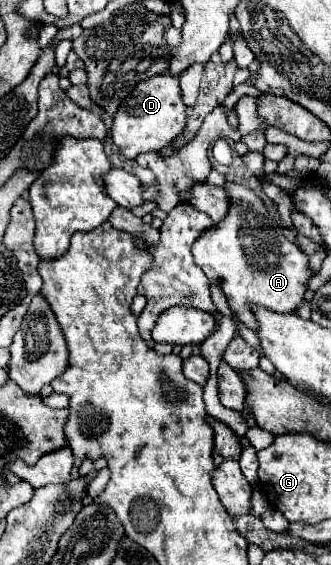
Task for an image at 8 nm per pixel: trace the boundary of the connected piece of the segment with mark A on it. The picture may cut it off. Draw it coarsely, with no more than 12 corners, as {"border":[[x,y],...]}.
{"border":[[255,191],[191,253],[249,329],[247,303],[295,313],[311,269]]}

